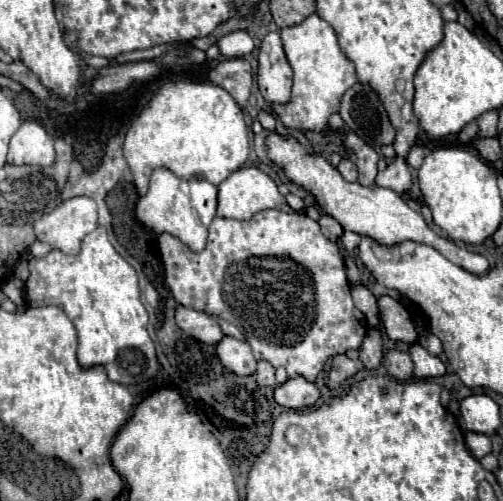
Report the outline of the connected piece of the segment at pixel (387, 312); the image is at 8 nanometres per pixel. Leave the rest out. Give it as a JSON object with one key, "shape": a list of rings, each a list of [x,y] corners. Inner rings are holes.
{"shape":[[[382,296],[378,300],[378,306],[380,306],[380,318],[382,318],[382,324],[384,324],[388,338],[408,342],[408,344],[416,342],[418,334],[414,330],[412,316],[400,302],[396,302],[390,296]]]}

